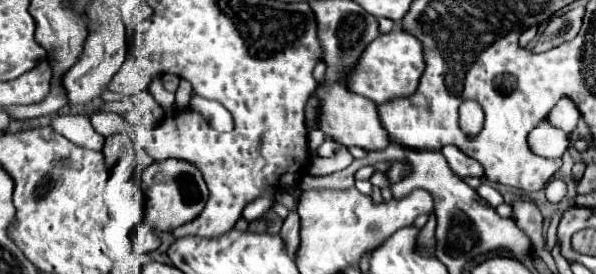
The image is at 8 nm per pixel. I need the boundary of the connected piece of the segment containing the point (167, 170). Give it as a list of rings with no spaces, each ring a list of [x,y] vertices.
[[[165,159],[155,161],[145,169],[143,175],[143,191],[145,191],[145,215],[142,222],[136,227],[132,234],[134,247],[142,253],[150,253],[156,250],[161,241],[153,230],[173,231],[175,227],[195,219],[205,203],[207,203],[207,185],[203,181],[201,171],[191,165],[189,161],[181,159]]]

